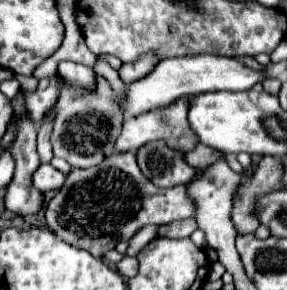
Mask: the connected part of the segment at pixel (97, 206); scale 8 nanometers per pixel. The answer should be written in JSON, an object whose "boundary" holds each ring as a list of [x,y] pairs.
{"boundary":[[[114,153],[100,165],[74,169],[66,175],[60,191],[46,205],[46,225],[58,239],[102,259],[118,241],[130,241],[144,225],[166,225],[194,217],[194,203],[190,203],[186,187],[160,189],[142,175],[134,153]]]}

